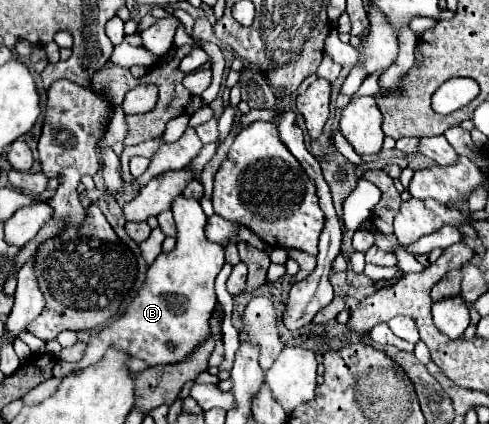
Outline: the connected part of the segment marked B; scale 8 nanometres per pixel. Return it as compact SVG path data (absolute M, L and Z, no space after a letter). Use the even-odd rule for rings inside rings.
M177 196L171 204L171 212L177 224L177 244L171 252L161 252L155 262L147 270L147 278L143 288L137 292L135 300L127 306L125 314L111 322L109 326L103 326L99 334L95 334L85 350L85 356L81 358L83 366L89 366L91 362L97 362L109 346L115 346L119 350L129 352L135 358L141 358L149 362L149 366L157 364L171 364L171 362L181 362L197 344L201 344L209 336L209 318L213 314L213 308L217 304L215 296L215 278L219 270L223 268L225 254L219 244L213 244L205 238L205 224L207 216L195 198L183 198Z

